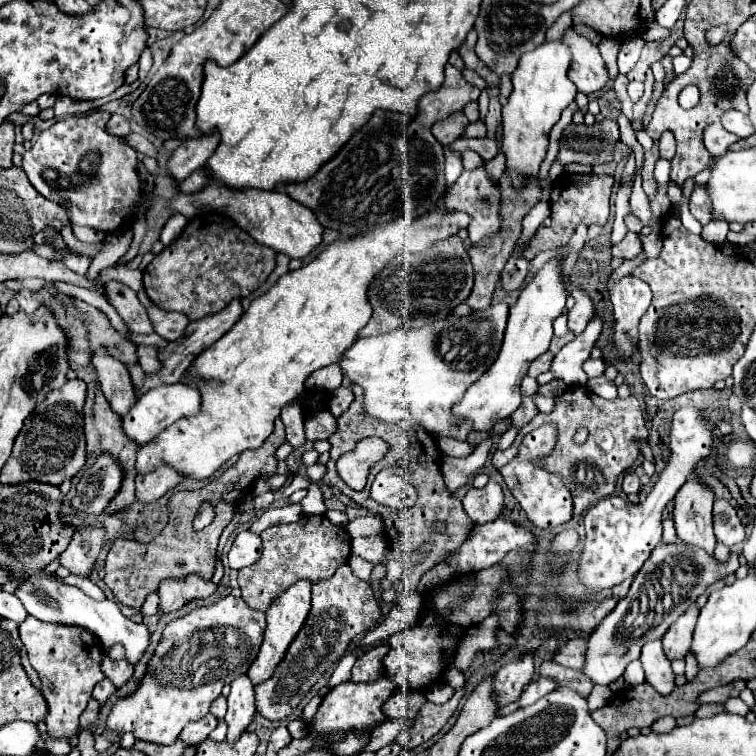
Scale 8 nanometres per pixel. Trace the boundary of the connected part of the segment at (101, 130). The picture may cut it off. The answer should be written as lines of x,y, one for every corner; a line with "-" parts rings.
93,109
85,115
69,115
59,119
49,129
41,131
37,141
29,151
23,153
23,171
29,177
29,183
45,199
63,203
71,209
71,223
99,229
103,233
113,233
115,229
127,227
133,209
141,197
141,179
139,179
139,161
137,151
125,143
123,137
107,133
107,121
111,113
105,109

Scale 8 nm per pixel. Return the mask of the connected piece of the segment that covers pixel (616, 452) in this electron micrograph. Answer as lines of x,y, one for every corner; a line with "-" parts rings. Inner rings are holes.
567,387
563,395
555,397
555,409
547,415
535,415
533,421
551,421
557,425
557,445
539,461
539,465
557,475
571,491
575,515
581,515
593,503
613,493
619,475
625,473
639,455
633,439
647,439
643,407
637,397
605,401
591,391
587,393
587,389
-
577,427
589,429
589,437
583,445
573,443
573,433

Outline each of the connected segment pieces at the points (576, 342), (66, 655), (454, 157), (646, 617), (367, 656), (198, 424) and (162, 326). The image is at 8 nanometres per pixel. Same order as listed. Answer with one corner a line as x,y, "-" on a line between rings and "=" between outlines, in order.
593,317
589,321
589,325
585,327
585,331
581,335
577,335
571,343
567,343
553,359
551,365
551,373
555,375
555,379
565,381
567,385
575,385
575,387
585,387
587,383
587,375
581,369
583,361
589,359
589,353
597,341
601,333
601,319
=
35,617
23,621
19,627
21,641
29,651
31,665
41,675
41,691
47,697
49,713
45,719
47,733
51,739
65,739
71,741
73,735
79,731
79,715
87,707
87,701
93,693
93,687
105,679
103,671
99,669
101,649
103,645
95,639
95,635
83,627
59,627
41,623
=
445,151
445,155
447,155
447,161
445,161
445,179
447,179
447,187
451,187
459,179
459,175
463,171
463,165
461,165
461,155
459,153
=
681,541
673,545
657,545
647,559
647,565
643,565
643,569
635,575
627,597
617,603
617,609
611,611
589,637
581,673
591,679
593,685
615,683
623,675
625,667
639,659
641,647
647,641
661,639
687,605
691,605
713,581
727,577
737,569
739,553
731,553
729,561
721,563
715,557
707,557
703,549
691,549
691,545
683,545
=
375,645
373,649
365,651
353,667
353,675
351,681
377,681
379,677
385,675
385,655
389,653
387,645
=
439,199
435,209
421,215
419,219
413,219
411,229
403,229
403,223
393,219
357,237
333,241
313,261
295,271
287,271
267,293
253,299
233,329
215,345
211,345
211,349
203,351
187,371
191,377
203,379
203,383
195,383
195,387
203,393
203,409
195,417
175,421
175,425
167,427
147,445
139,447
137,473
151,473
151,469
157,469
161,463
165,463
186,475
185,478
205,479
211,477
233,455
261,447
263,441
273,433
273,421
279,417
281,409
295,401
299,393
303,393
305,379
321,367
339,363
343,351
359,339
359,331
373,315
373,307
369,303
369,287
375,281
375,275
401,253
425,251
437,241
449,239
461,229
467,229
471,217
463,211
445,211
447,207
443,201
445,199
=
139,291
137,293
141,303
145,305
151,321
153,321
153,327
155,327
155,333
169,339
169,341
177,341
179,337
185,335
187,327
189,327
189,319
183,315
183,313
169,313
169,311
163,311
163,309
157,309
151,299
147,297
145,291

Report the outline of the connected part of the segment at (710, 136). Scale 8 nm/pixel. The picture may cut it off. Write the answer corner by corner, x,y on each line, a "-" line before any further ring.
715,123
715,125
709,125
705,129
705,137
703,137
703,143
707,147
707,151
713,155
713,157
721,157
739,137
731,135
729,131
723,129
721,123

